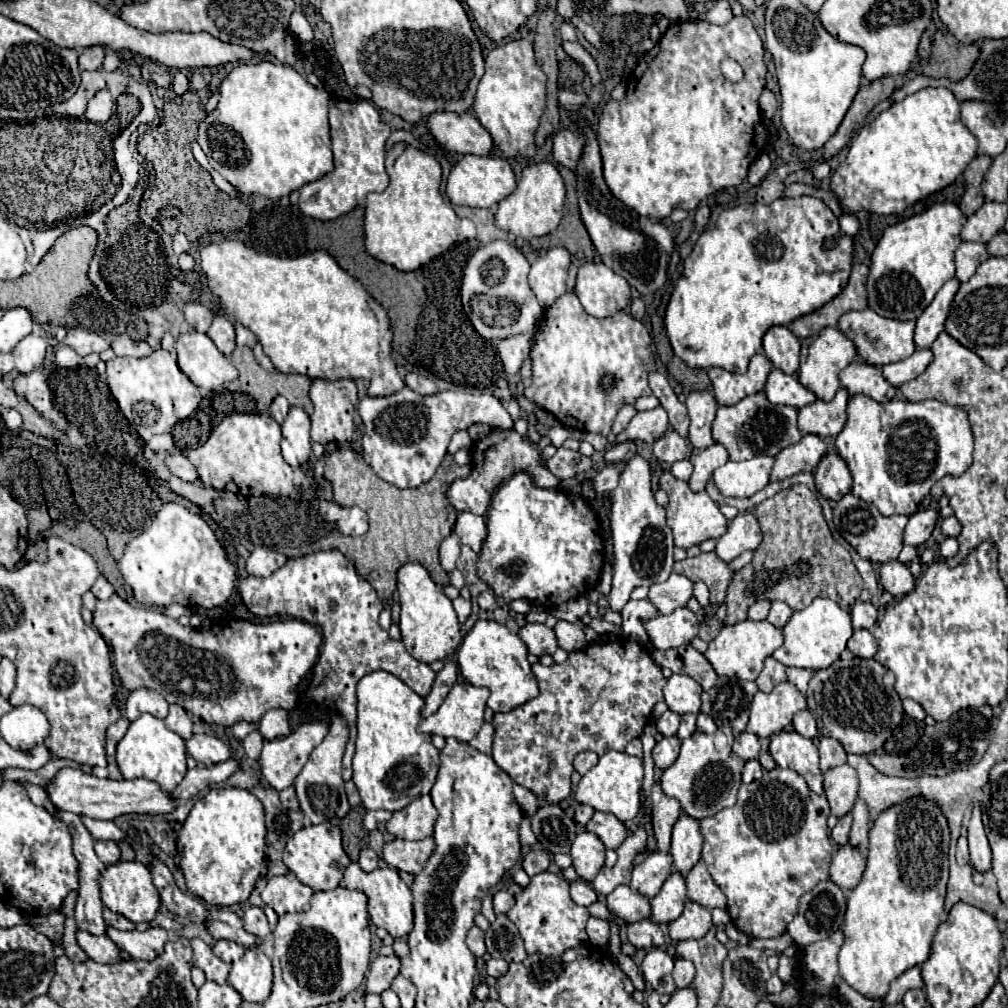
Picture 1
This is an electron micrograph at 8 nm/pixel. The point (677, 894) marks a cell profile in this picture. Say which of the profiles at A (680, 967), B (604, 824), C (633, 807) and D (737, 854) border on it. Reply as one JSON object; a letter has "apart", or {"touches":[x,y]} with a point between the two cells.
{"A":"apart","B":"apart","C":"apart","D":"apart"}

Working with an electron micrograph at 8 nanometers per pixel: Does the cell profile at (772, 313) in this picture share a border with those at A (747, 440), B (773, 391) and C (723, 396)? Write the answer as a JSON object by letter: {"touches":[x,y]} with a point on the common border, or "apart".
{"A":"apart","B":"apart","C":{"touches":[734,371]}}

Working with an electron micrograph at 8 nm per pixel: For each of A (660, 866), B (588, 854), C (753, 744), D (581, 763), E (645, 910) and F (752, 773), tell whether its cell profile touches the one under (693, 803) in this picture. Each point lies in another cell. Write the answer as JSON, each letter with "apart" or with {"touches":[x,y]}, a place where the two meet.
{"A":"apart","B":"apart","C":{"touches":[734,751]},"D":"apart","E":"apart","F":{"touches":[741,772]}}

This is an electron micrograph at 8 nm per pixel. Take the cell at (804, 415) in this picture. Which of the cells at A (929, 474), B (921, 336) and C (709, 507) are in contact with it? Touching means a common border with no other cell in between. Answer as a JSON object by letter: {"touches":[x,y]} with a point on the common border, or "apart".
{"A":{"touches":[846,418]},"B":"apart","C":"apart"}

